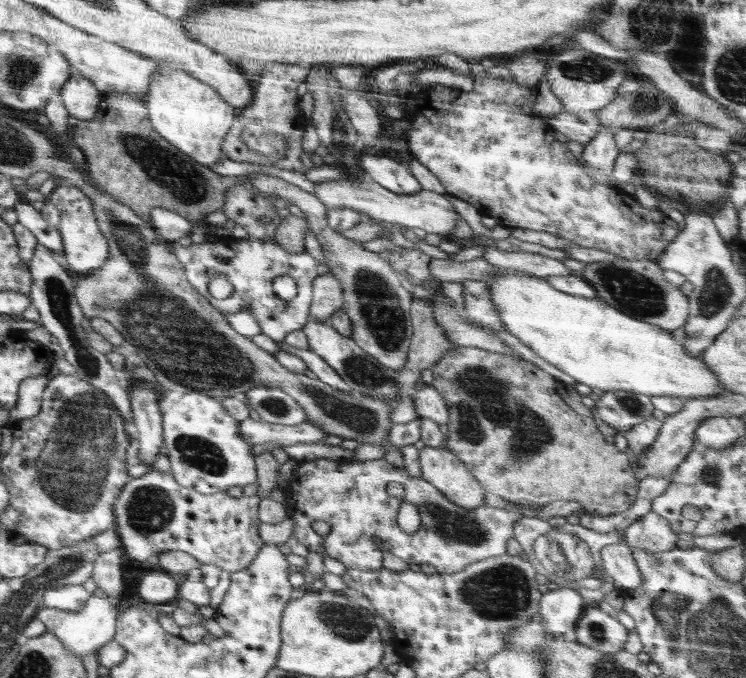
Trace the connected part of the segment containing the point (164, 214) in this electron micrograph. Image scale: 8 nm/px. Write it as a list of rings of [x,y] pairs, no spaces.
[[[156,207],[151,210],[150,224],[156,230],[159,239],[173,243],[191,234],[194,222],[184,218],[181,214]]]

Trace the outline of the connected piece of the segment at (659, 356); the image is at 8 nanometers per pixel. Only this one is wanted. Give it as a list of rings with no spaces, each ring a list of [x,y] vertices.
[[[500,269],[491,279],[486,281],[489,288],[489,295],[492,300],[492,305],[496,308],[496,313],[498,313],[498,318],[504,323],[506,328],[504,329],[508,332],[508,335],[520,339],[522,343],[540,358],[544,358],[544,361],[551,362],[553,366],[560,368],[565,374],[574,378],[578,383],[584,384],[592,389],[600,389],[601,391],[612,391],[612,390],[626,390],[631,391],[636,394],[646,394],[651,396],[673,396],[681,399],[691,399],[691,398],[706,398],[706,397],[718,397],[723,396],[727,391],[720,390],[720,379],[706,367],[704,361],[701,357],[690,357],[682,344],[684,342],[677,342],[673,339],[672,332],[660,329],[658,326],[648,325],[647,323],[640,322],[636,317],[632,317],[628,314],[623,314],[622,312],[616,310],[602,299],[597,296],[594,298],[584,298],[572,296],[571,294],[566,294],[556,290],[553,286],[548,284],[548,281],[544,277],[537,277],[528,273],[521,273],[520,271],[510,270],[510,269]]]

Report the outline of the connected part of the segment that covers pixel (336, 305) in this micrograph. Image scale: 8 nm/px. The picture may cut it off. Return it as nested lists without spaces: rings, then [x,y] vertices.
[[[324,271],[313,280],[310,317],[316,322],[326,323],[344,304],[341,280]]]

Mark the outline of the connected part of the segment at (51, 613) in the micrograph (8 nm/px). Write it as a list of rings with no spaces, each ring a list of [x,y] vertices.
[[[90,596],[79,612],[42,606],[36,611],[34,618],[41,620],[47,626],[47,632],[55,634],[67,651],[77,657],[84,658],[88,654],[96,654],[101,646],[115,637],[117,615],[117,602],[106,597]]]

